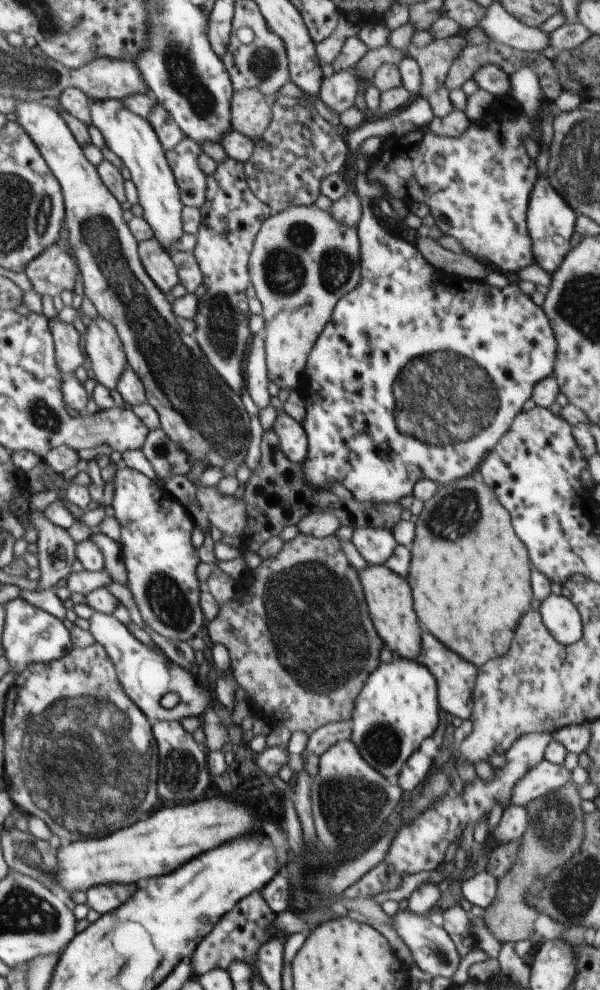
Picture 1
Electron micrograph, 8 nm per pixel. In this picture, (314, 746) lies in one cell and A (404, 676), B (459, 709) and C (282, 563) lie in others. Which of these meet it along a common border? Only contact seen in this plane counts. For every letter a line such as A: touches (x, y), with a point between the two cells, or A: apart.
A: touches (351, 727)
B: apart
C: touches (330, 722)

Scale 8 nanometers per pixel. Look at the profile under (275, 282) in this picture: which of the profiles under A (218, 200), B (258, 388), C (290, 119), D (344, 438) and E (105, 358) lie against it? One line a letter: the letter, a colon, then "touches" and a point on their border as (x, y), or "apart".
A: touches (252, 248)
B: touches (265, 356)
C: touches (292, 206)
D: touches (333, 307)
E: apart

